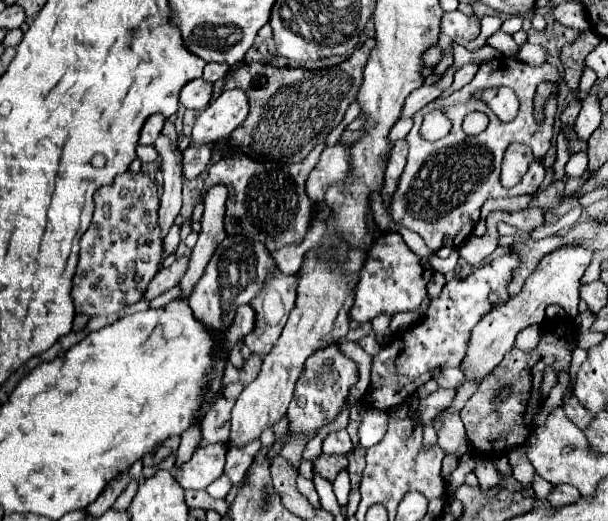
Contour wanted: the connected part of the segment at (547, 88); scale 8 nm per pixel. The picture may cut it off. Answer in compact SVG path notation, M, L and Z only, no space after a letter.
M542 82L536 88L536 108L534 108L534 116L538 122L542 122L542 114L544 114L544 104L552 98L552 94L558 92L558 84L554 82Z

